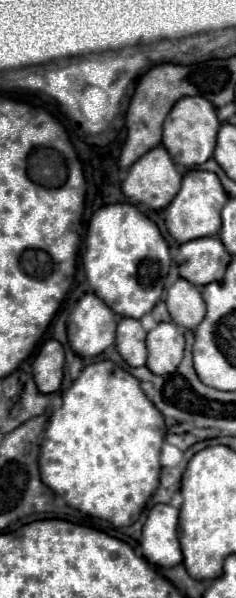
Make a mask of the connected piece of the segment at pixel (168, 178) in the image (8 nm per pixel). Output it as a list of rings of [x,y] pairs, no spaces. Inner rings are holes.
[[[156,146],[132,164],[126,180],[122,182],[124,196],[150,210],[162,210],[178,194],[182,176],[178,174],[166,148]]]

